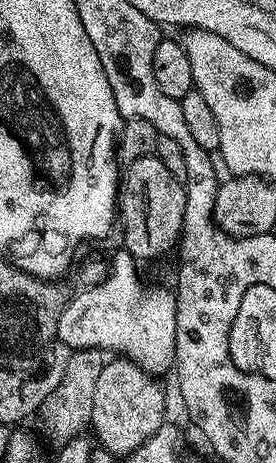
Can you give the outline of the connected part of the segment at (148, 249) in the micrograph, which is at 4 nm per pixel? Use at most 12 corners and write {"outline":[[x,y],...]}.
{"outline":[[158,155],[120,176],[125,251],[154,260],[179,243],[183,181]]}

